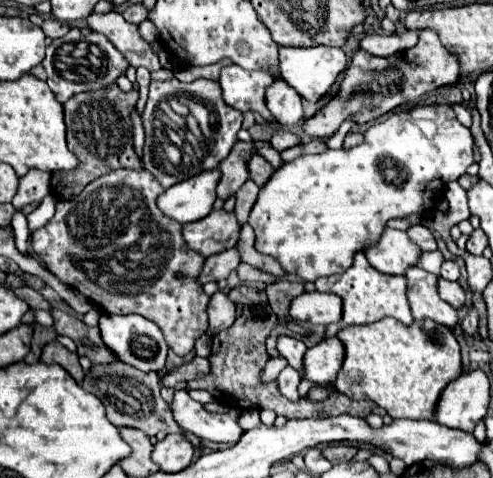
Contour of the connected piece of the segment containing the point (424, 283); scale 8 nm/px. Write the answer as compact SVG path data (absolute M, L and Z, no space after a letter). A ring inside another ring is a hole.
M413 267L413 271L405 273L409 283L409 305L413 311L413 317L417 321L431 319L437 325L455 329L459 323L459 313L445 303L437 293L437 277L429 275L427 271L421 271L419 267Z

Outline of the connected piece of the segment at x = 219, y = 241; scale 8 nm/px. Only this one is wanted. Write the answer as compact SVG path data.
M225 209L211 211L207 217L183 225L187 245L205 257L233 247L239 241L239 231L241 225L235 213L227 213Z

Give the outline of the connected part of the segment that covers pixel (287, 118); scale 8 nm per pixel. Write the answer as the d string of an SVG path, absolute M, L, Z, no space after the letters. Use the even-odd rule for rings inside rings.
M281 77L275 79L265 89L265 105L269 107L271 115L285 127L303 123L301 95L289 83L285 83Z

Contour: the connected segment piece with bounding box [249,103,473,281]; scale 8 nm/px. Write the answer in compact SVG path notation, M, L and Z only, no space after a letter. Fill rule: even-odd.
M439 103L437 105L421 105L421 107L413 107L409 111L393 113L387 119L371 125L365 131L365 141L361 145L353 147L353 149L343 149L341 147L341 149L327 149L321 155L303 155L303 157L297 157L297 159L285 163L281 169L277 169L273 173L273 177L269 179L269 183L259 191L259 199L257 199L257 203L255 203L255 207L253 207L251 215L249 215L249 225L255 229L255 237L257 237L255 239L255 249L259 253L275 257L285 267L287 273L297 273L303 281L315 281L315 279L325 277L325 275L343 273L343 271L347 271L351 267L355 253L359 253L359 251L363 251L363 249L367 249L367 247L371 247L371 245L377 243L377 239L381 237L381 233L387 227L387 221L391 221L391 219L403 219L403 217L409 217L409 215L421 215L421 217L425 217L425 215L433 213L437 209L437 203L439 203L439 199L443 195L445 185L449 181L455 181L461 175L465 175L465 171L467 171L467 167L471 163L473 163L473 139L471 139L471 131L457 121L451 105L439 105ZM395 165L401 167L399 175L403 179L401 181L397 181L397 179L395 181L385 181L385 169L393 169Z

